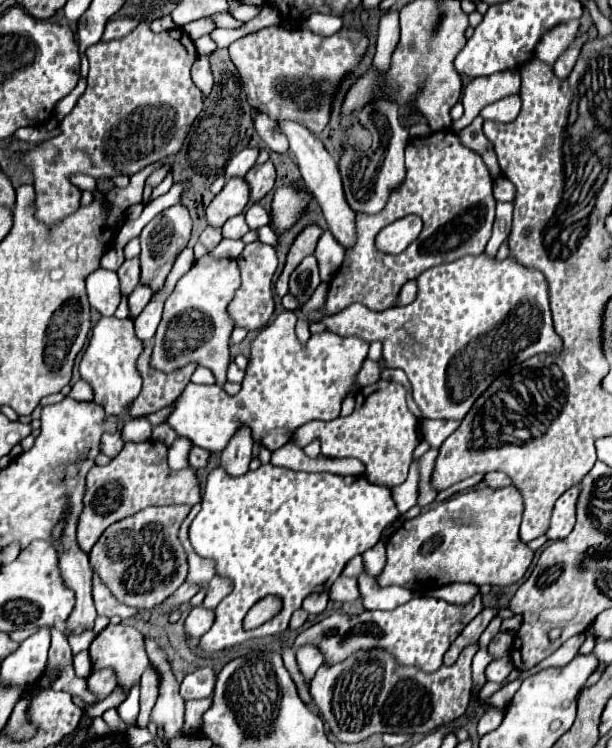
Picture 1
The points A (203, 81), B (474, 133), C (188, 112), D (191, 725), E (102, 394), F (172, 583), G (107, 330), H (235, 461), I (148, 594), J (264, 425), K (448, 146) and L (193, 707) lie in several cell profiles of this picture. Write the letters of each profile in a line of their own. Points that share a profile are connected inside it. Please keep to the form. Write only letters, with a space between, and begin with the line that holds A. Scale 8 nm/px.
A
B
C
D L
E G
F I
H
J
K

